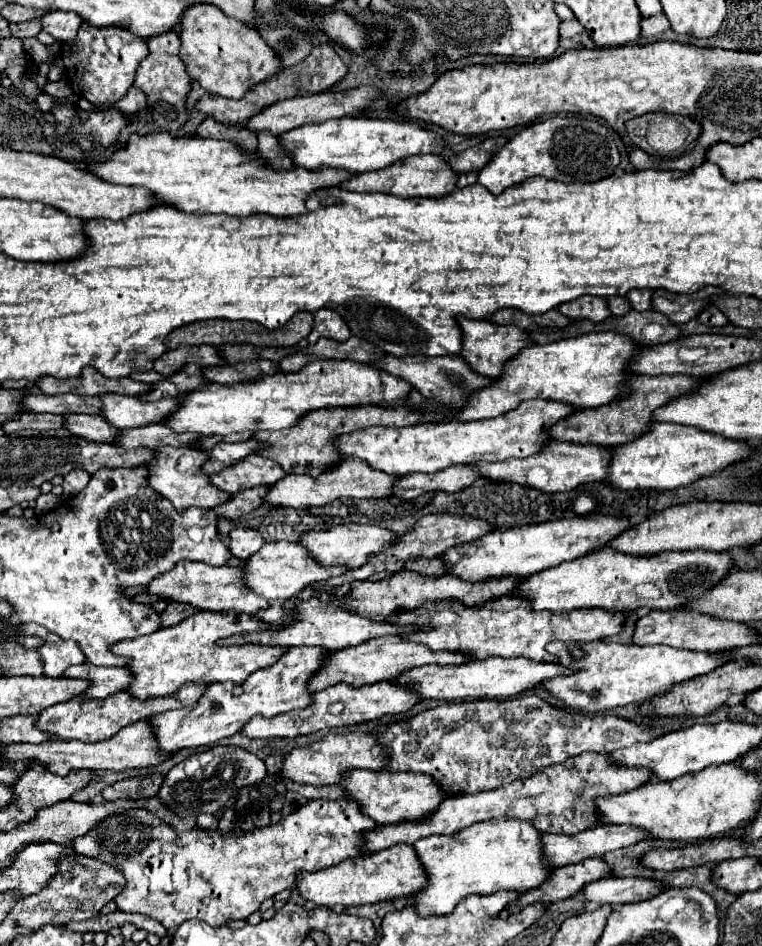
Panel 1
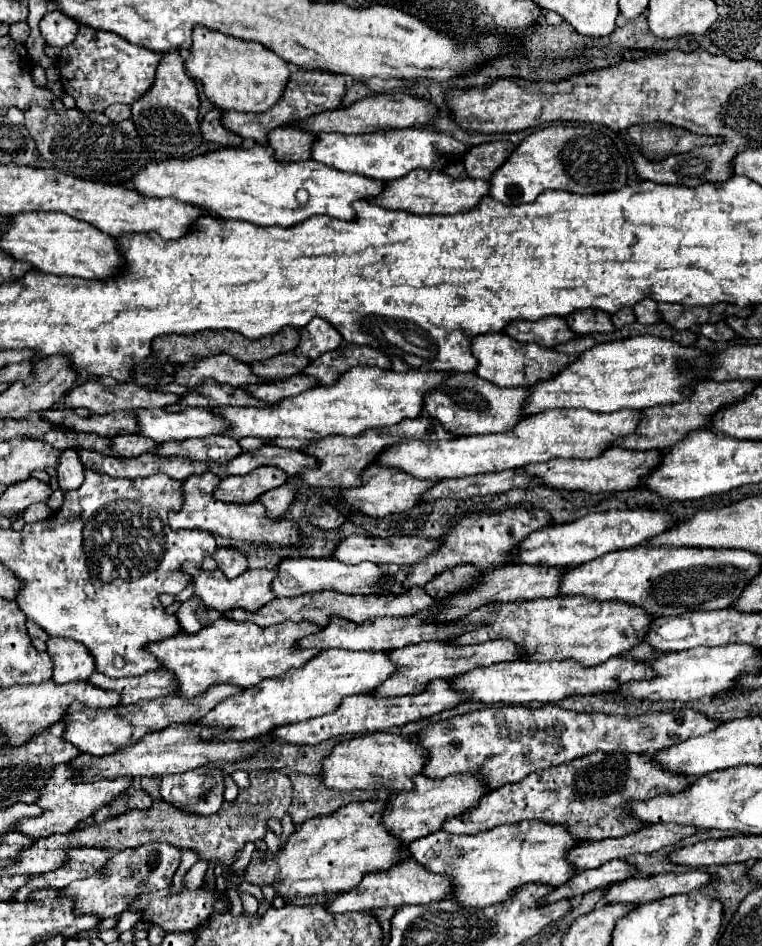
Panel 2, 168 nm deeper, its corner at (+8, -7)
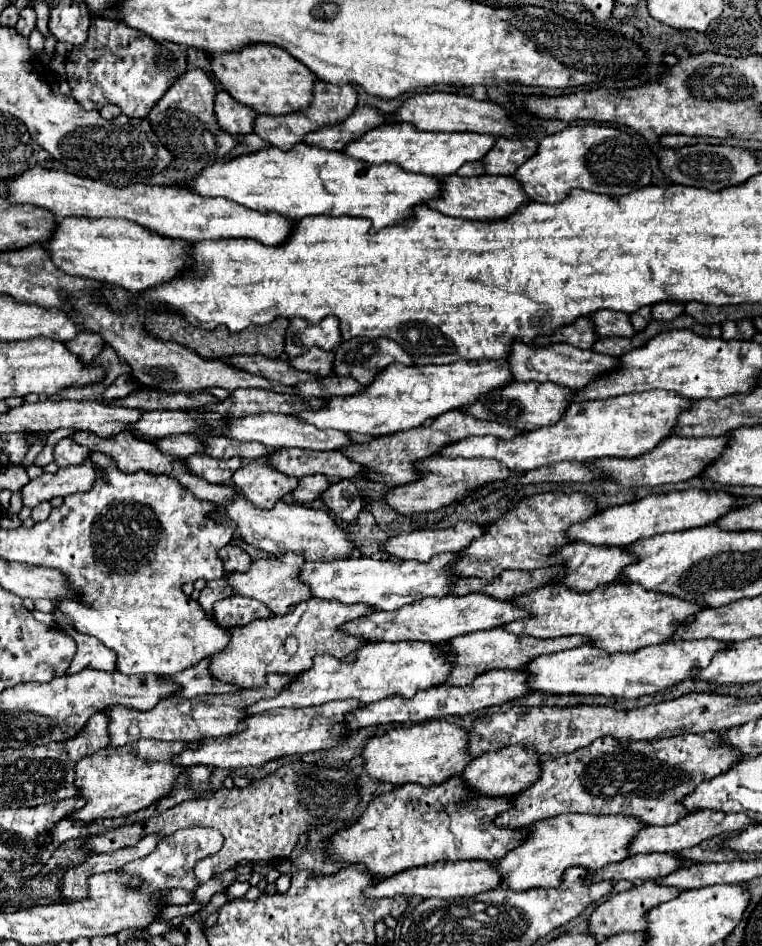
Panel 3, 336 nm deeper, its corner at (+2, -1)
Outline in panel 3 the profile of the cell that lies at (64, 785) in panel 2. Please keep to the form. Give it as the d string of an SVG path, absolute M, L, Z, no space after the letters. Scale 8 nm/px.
M139 740L139 742L129 742L123 748L103 748L95 752L93 756L83 758L75 772L75 784L81 788L79 796L87 800L87 804L73 812L69 818L91 822L91 820L103 820L103 818L115 818L115 816L125 816L137 810L143 810L175 788L175 782L179 774L183 772L183 766L175 766L171 758L179 750L187 750L191 742L159 742L159 740Z

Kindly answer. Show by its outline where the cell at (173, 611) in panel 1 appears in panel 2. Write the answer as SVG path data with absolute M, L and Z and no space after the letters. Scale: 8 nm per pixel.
M189 598L175 612L175 618L177 618L179 626L185 632L197 632L197 630L201 630L203 626L213 624L217 620L217 616L221 616L221 614L215 612L215 610L207 610L197 598Z

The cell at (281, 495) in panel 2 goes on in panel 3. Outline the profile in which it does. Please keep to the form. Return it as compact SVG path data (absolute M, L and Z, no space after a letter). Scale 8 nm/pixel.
M319 474L305 476L305 478L301 478L299 486L291 492L289 500L297 502L297 504L309 504L309 502L317 500L323 494L323 490L327 490L329 484L331 482L327 480L327 476L319 476Z

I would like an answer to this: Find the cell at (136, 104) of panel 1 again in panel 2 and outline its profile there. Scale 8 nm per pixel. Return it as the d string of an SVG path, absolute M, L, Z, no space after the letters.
M113 104L113 106L109 106L105 110L105 116L109 120L113 120L113 122L127 120L127 118L131 118L131 106L127 106L127 104Z

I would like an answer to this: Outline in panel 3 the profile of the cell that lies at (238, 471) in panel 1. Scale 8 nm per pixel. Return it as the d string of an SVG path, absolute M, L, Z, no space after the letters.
M249 462L233 474L233 484L257 508L271 508L277 500L291 494L299 480L271 468L269 464Z

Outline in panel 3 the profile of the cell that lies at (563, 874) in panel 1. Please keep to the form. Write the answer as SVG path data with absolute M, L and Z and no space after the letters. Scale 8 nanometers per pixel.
M633 854L623 862L603 866L601 870L593 872L587 880L657 880L671 874L679 866L683 866L683 858L679 858L679 854Z

